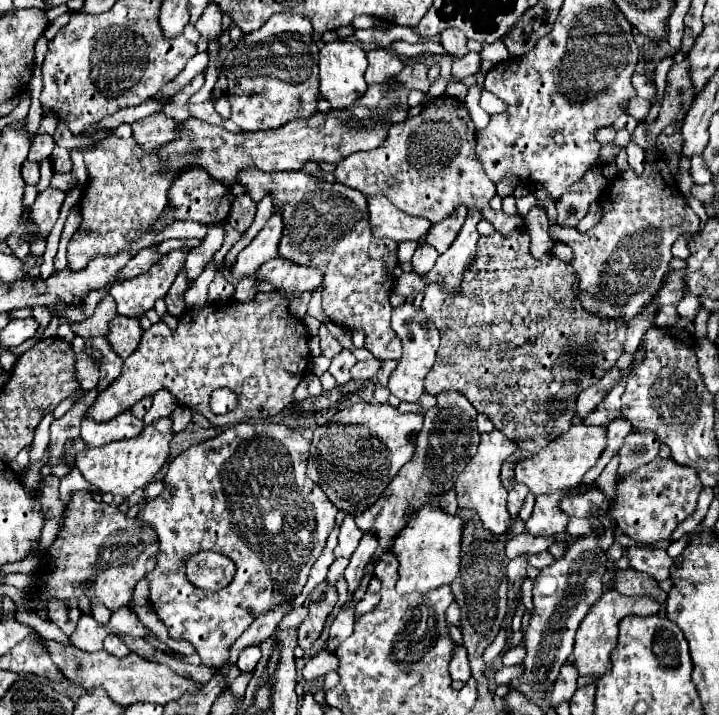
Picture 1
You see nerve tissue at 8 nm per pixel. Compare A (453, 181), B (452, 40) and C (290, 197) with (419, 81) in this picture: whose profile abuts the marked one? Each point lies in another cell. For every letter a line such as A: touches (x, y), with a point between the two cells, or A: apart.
A: touches (377, 146)
B: apart
C: touches (266, 172)

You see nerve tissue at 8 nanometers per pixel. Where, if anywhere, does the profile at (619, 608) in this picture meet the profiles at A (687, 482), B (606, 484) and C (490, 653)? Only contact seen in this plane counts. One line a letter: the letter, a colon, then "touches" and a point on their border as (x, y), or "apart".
A: apart
B: apart
C: apart

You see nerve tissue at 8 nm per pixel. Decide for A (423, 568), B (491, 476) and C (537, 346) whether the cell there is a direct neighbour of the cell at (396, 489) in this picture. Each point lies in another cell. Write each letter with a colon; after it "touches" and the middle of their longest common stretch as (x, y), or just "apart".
A: touches (398, 532)
B: touches (468, 461)
C: touches (463, 395)

